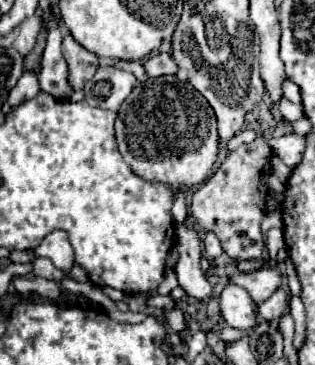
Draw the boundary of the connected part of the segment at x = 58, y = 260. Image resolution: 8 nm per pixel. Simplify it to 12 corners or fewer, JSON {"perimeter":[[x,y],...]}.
{"perimeter":[[52,231],[34,249],[36,257],[70,273],[74,251],[64,231]]}

